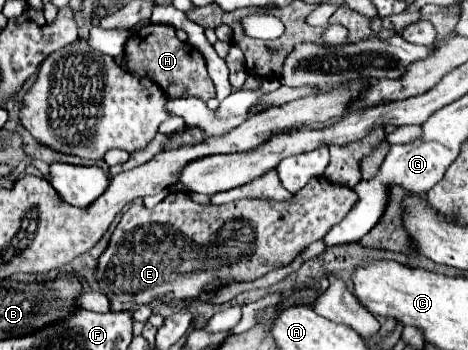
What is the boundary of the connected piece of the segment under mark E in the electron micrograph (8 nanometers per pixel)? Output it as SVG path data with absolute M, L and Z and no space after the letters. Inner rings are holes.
M314 177L312 181L308 181L308 185L304 189L300 189L292 199L288 201L270 201L270 199L238 199L238 201L232 201L232 203L224 203L224 205L198 205L194 201L190 201L190 197L186 197L186 193L170 193L162 203L158 203L154 209L148 209L144 205L132 205L120 219L112 239L110 239L110 245L108 249L102 253L100 261L98 261L98 269L96 269L96 281L100 285L100 289L106 293L106 297L110 299L110 305L112 305L112 311L132 311L134 307L140 307L144 303L166 303L166 301L186 301L186 299L196 299L198 297L198 291L200 291L200 285L204 285L204 281L208 281L208 277L236 277L236 281L254 281L258 277L262 277L264 273L272 271L274 267L280 267L280 265L288 265L296 259L296 255L306 249L310 243L318 241L324 237L324 233L328 233L328 229L332 229L332 225L336 225L336 221L342 221L344 215L348 213L348 209L352 209L352 205L356 203L356 193L350 189L350 187L344 187L344 185L338 185L338 183L332 183L324 177ZM234 237L256 237L256 239L250 239L250 255L246 251L242 251L242 247L234 247Z

